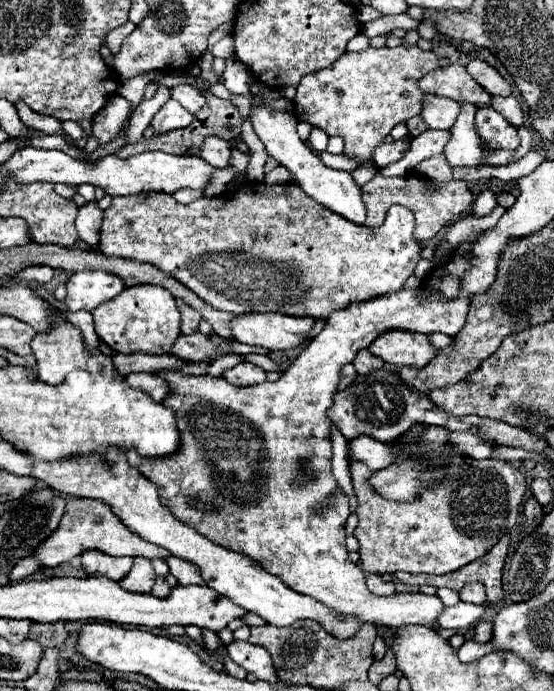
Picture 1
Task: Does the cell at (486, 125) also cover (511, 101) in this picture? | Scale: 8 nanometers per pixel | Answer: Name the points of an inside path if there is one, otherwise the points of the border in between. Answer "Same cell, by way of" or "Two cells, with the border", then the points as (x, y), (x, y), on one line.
Two cells, with the border (492, 108), (494, 108), (495, 111), (498, 111), (511, 125), (515, 125), (515, 127), (518, 128)

